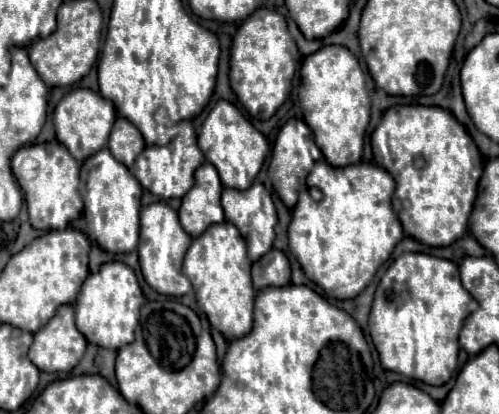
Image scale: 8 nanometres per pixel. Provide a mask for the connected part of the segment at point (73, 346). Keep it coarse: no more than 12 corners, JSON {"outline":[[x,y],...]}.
{"outline":[[72,305],[34,333],[28,355],[40,371],[70,371],[86,337]]}

